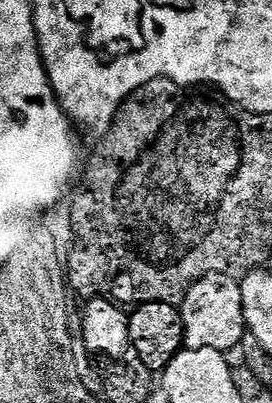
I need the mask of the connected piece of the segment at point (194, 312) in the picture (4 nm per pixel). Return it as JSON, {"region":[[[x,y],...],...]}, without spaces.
{"region":[[[209,274],[192,284],[186,296],[181,301],[183,315],[183,343],[188,348],[208,348],[218,352],[230,353],[230,348],[238,349],[243,343],[245,325],[243,322],[243,307],[241,306],[240,281],[233,276]]]}

